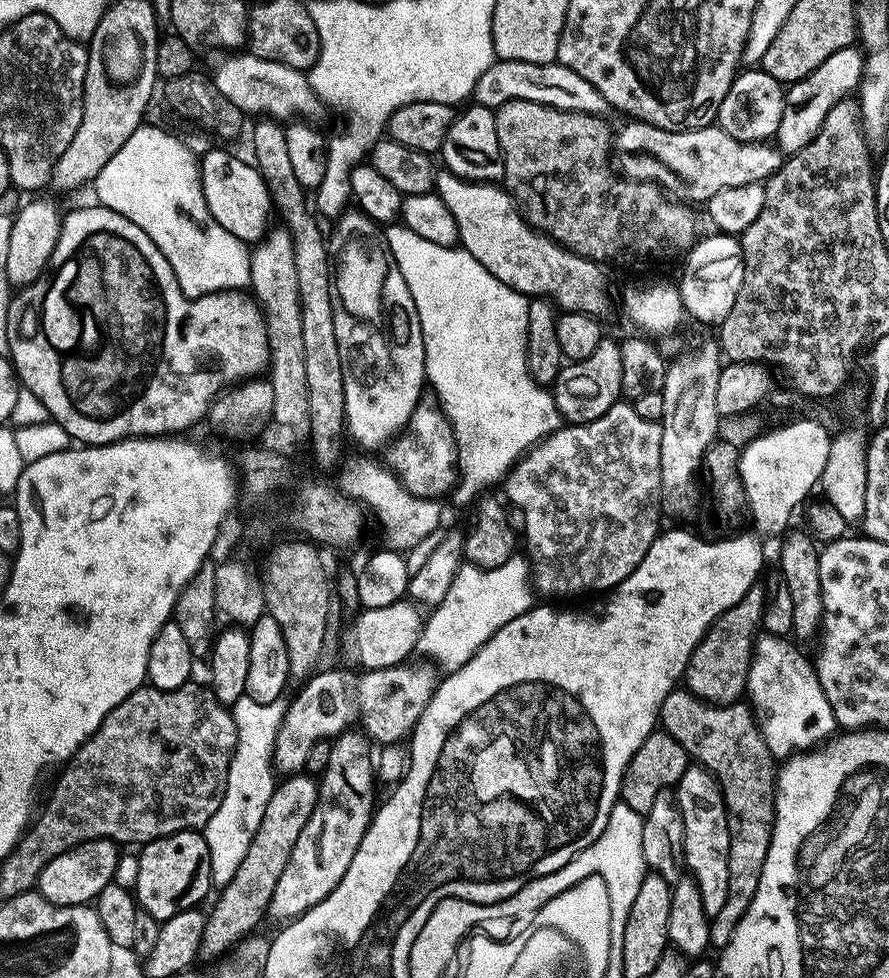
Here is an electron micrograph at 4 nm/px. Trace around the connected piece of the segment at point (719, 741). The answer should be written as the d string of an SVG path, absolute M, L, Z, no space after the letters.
M677 686L662 702L659 727L686 750L699 767L707 770L720 785L728 811L730 834L730 882L726 903L710 917L708 943L713 949L724 948L734 938L742 914L758 894L762 866L772 841L772 823L776 820L777 757L770 754L764 736L756 725L756 713L747 703L707 704L687 687Z

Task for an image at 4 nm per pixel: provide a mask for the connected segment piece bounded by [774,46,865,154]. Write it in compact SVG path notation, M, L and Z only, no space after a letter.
M856 46L838 50L838 54L830 54L830 58L826 58L826 62L822 62L822 66L814 70L814 74L787 89L782 122L774 137L781 153L791 154L802 150L802 146L806 146L818 134L822 122L826 122L826 114L834 110L837 102L849 99L859 89L864 58L864 52Z

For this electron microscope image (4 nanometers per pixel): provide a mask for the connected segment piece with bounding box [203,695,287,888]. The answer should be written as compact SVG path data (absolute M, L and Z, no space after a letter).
M246 695L231 707L235 729L238 730L238 742L230 770L227 771L226 794L223 795L222 805L203 829L210 847L211 876L217 887L224 887L234 878L239 863L246 856L250 842L261 825L266 803L276 785L276 772L272 762L273 744L286 709L287 703L283 699L260 703Z

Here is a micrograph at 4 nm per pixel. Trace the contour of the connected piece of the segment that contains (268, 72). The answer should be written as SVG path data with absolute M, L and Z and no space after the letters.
M228 54L214 71L214 79L218 90L238 106L245 114L262 112L267 117L280 122L294 118L298 112L308 112L317 107L318 101L308 84L307 75L301 69L282 66L282 62L270 62L266 58L258 58L251 54Z

